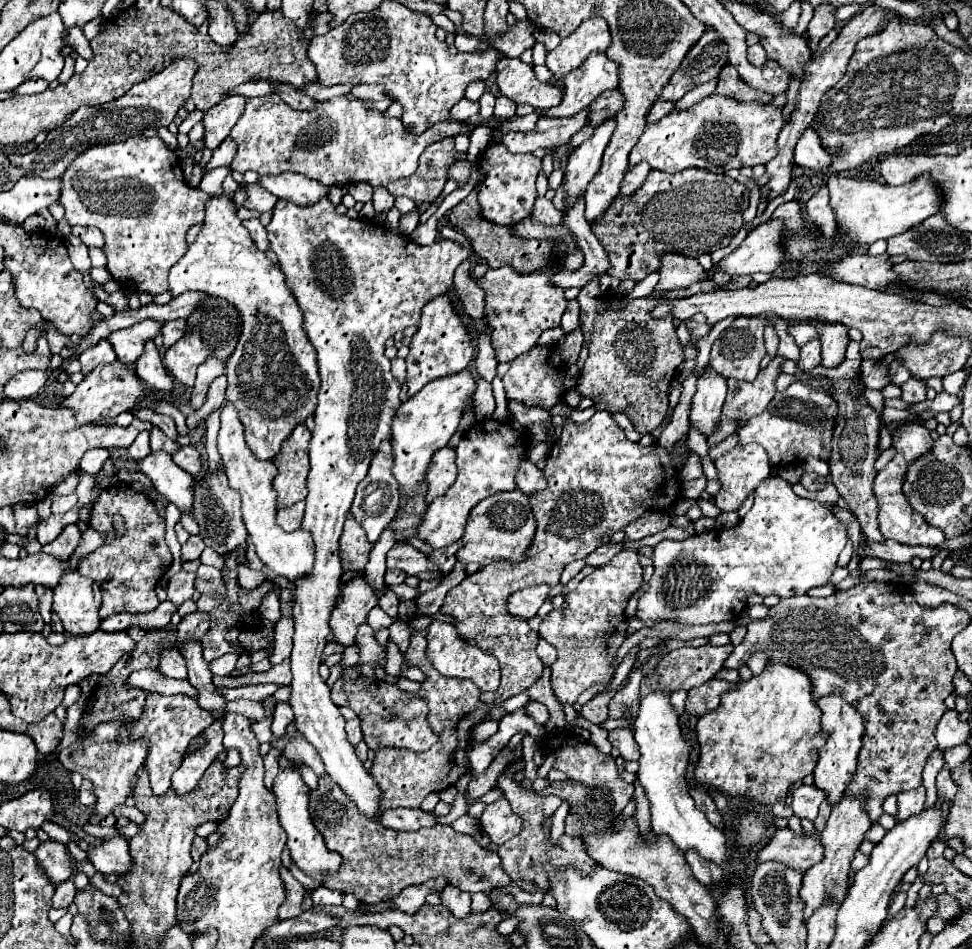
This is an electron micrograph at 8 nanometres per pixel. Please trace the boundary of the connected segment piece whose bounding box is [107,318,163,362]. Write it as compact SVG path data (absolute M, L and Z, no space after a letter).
M145 318L143 322L137 322L125 330L117 330L107 336L111 342L117 358L121 362L135 362L137 356L141 356L141 350L145 348L145 342L153 340L163 328L163 322L157 322L153 318Z

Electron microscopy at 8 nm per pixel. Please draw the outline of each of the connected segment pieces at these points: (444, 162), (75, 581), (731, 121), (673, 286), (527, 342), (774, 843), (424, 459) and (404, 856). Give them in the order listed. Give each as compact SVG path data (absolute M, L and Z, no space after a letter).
M443 138L429 146L419 158L419 168L413 176L409 178L399 178L387 186L387 190L393 196L407 196L419 206L421 202L433 202L447 178L445 170L455 162L455 148L453 148L453 138Z
M77 572L67 574L53 592L53 610L59 614L65 632L83 636L99 628L101 590L91 578Z
M711 94L683 112L671 112L655 126L645 128L629 154L629 164L647 162L651 168L681 172L685 168L705 168L725 174L731 168L767 164L777 154L777 136L783 128L781 108L759 106L757 102L741 104L733 98Z
M665 254L659 268L659 284L655 290L679 290L689 288L693 282L705 282L707 270L693 258L683 254Z
M549 264L527 274L519 274L513 270L513 266L501 266L487 270L487 274L479 278L479 286L487 296L485 320L493 328L491 342L497 352L497 362L509 362L519 354L531 350L543 330L559 326L561 316L567 308L567 298L563 288L551 284L551 278L557 270L563 270L563 264Z
M789 828L775 830L773 838L757 852L759 862L779 862L793 870L807 870L821 862L823 850L819 836L795 836Z
M465 368L461 372L431 380L421 392L411 396L407 402L403 402L393 418L393 454L395 454L395 464L393 464L393 476L397 478L401 486L401 496L407 496L407 506L405 510L399 510L395 520L391 522L391 528L395 528L397 540L403 542L409 536L415 536L417 522L421 522L423 512L427 510L427 504L423 500L425 488L421 486L429 458L433 456L435 450L447 446L451 436L457 432L457 426L461 422L461 416L465 412L465 406L473 400L477 390L477 380L473 374Z
M319 776L319 786L309 794L309 812L315 828L323 834L329 850L343 856L337 878L325 878L325 886L331 890L353 892L359 902L383 902L399 894L401 888L421 884L429 878L445 876L451 884L465 892L487 892L493 886L509 886L511 878L501 866L501 858L495 850L483 848L473 836L459 834L451 826L435 824L417 832L397 832L363 818L345 792L329 778Z

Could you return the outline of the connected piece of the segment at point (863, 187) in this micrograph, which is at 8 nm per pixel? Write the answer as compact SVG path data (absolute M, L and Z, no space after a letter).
M829 176L827 188L831 192L831 208L835 212L837 230L845 240L857 246L871 246L879 238L887 240L891 236L903 234L905 230L921 224L925 218L933 216L941 208L941 196L927 178L891 188L887 184L877 184L869 180Z

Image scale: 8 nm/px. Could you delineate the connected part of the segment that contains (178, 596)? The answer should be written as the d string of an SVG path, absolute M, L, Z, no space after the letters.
M177 572L167 586L167 600L171 600L175 606L181 606L185 600L193 596L193 582L195 574L193 572Z

